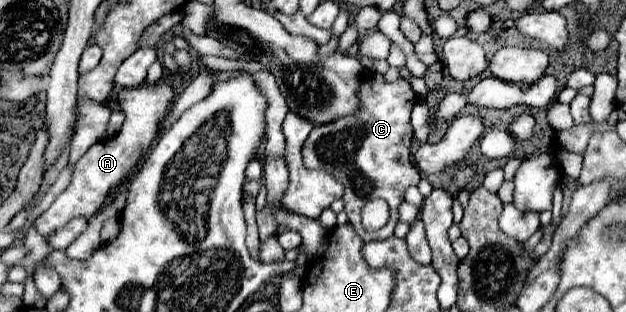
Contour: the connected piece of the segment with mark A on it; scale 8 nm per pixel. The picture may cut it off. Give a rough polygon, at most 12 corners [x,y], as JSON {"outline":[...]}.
{"outline":[[173,87],[123,89],[121,131],[91,145],[37,217],[51,235],[89,219],[157,137]]}

